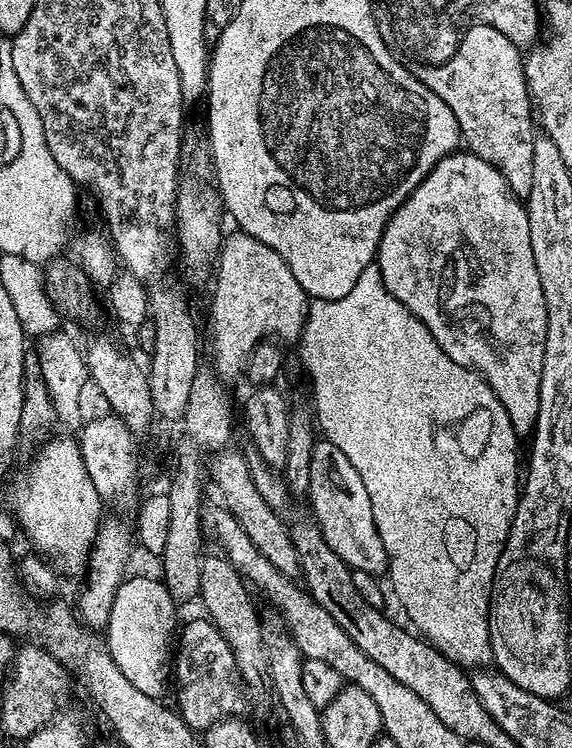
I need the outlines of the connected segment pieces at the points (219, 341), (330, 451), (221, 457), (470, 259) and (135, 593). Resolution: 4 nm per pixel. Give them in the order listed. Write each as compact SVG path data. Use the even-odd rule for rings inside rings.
M232 230L229 236L227 233L223 237L215 268L216 285L212 288L212 305L208 308L208 340L212 343L212 368L222 379L232 380L245 371L251 352L260 343L269 338L280 342L299 341L308 317L310 297L302 290L302 286L298 286L298 278L290 274L290 266L282 262L282 254L278 254L278 250L270 250L266 242L258 242L258 238L239 230Z
M319 439L313 448L310 464L308 501L312 504L311 513L323 532L330 548L353 571L370 573L381 577L387 573L388 555L385 543L374 522L373 507L366 486L358 475L358 470L350 463L350 458L329 440Z
M221 450L211 457L206 464L206 472L210 477L210 484L220 491L219 503L246 530L250 542L258 546L258 554L274 566L284 576L296 578L300 576L300 559L294 550L294 542L288 533L288 524L281 513L273 510L270 505L258 494L258 486L254 486L254 478L250 478L250 468L243 451Z
M457 150L441 158L430 170L430 174L422 178L422 182L408 195L406 202L402 202L399 210L388 220L380 239L380 249L376 251L375 263L380 269L380 277L386 290L390 290L390 294L394 294L394 298L398 298L398 302L402 302L406 310L410 310L410 314L414 314L424 323L426 330L434 334L438 346L442 346L447 356L454 358L454 362L471 368L479 376L483 376L490 390L494 390L498 402L502 402L506 414L510 414L510 426L514 426L517 437L527 437L535 428L538 418L542 358L546 354L546 298L542 298L542 282L538 282L538 270L534 267L534 250L530 250L530 222L527 207L522 203L521 197L512 193L502 174L498 174L498 170L490 166L490 162L478 158L473 152L467 150Z
M129 575L121 582L118 594L114 594L110 622L106 629L108 652L114 658L114 662L118 662L118 670L122 670L128 681L136 689L142 690L142 694L150 694L157 698L163 697L164 687L167 684L169 687L170 684L170 649L173 647L173 636L178 628L177 605L167 603L140 604L140 580Z

